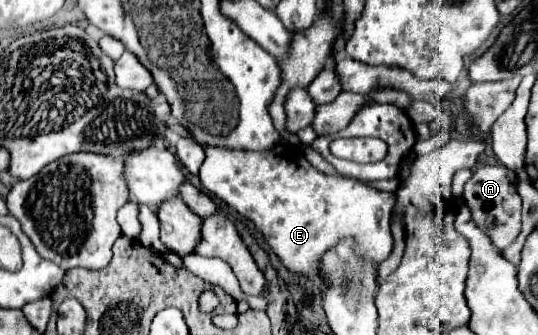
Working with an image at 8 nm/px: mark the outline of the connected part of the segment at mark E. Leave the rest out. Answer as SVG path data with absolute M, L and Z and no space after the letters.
M286 142L276 144L266 152L248 152L248 150L214 150L206 148L206 160L200 168L200 182L202 186L212 192L218 200L228 204L246 220L254 222L258 232L264 236L266 244L278 256L278 260L292 272L304 278L312 278L314 274L320 278L320 292L328 284L326 276L322 276L322 258L328 250L336 248L338 242L352 238L352 250L356 256L374 262L378 266L386 260L392 252L394 240L390 232L388 218L392 216L392 208L396 204L396 196L392 192L380 192L370 186L364 186L352 178L340 176L326 176L320 174L304 156L302 148L290 146Z

